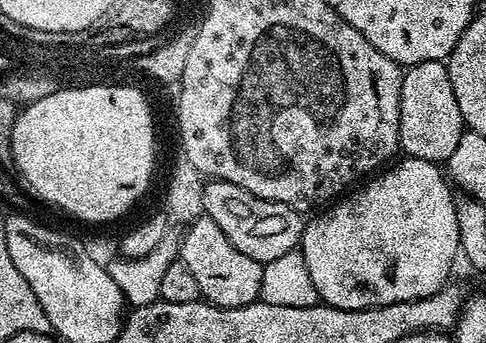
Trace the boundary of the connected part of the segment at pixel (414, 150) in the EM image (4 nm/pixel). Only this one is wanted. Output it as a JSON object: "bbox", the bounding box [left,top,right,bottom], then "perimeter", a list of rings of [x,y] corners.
{"bbox":[399,59,465,165],"perimeter":[[[437,59],[411,64],[404,71],[402,93],[399,99],[399,141],[401,152],[411,159],[430,161],[437,165],[447,162],[450,154],[457,149],[465,130],[464,118],[461,117],[458,101],[455,100],[447,64],[443,60]]]}

